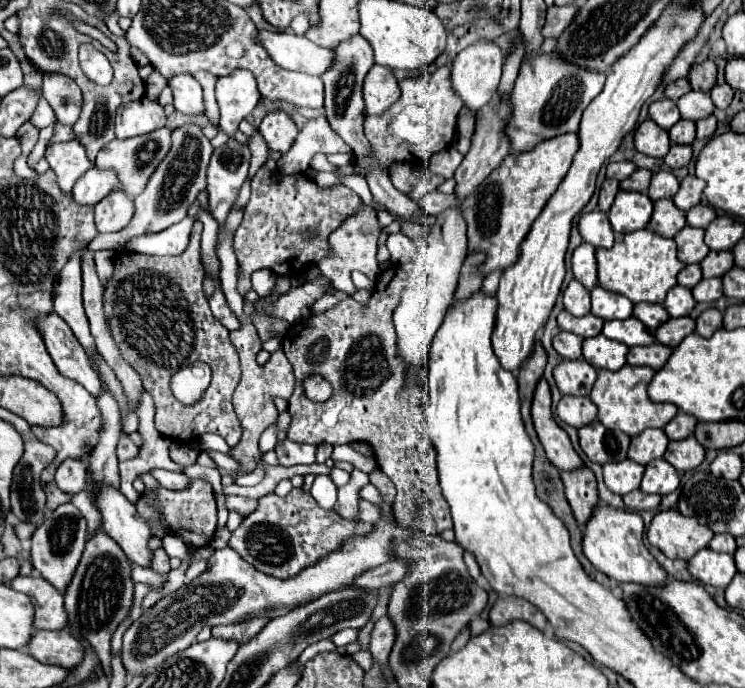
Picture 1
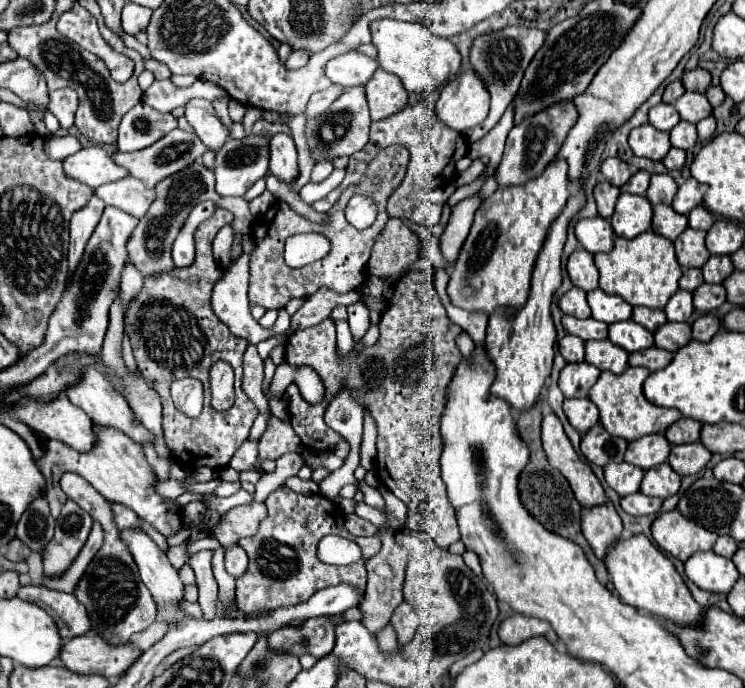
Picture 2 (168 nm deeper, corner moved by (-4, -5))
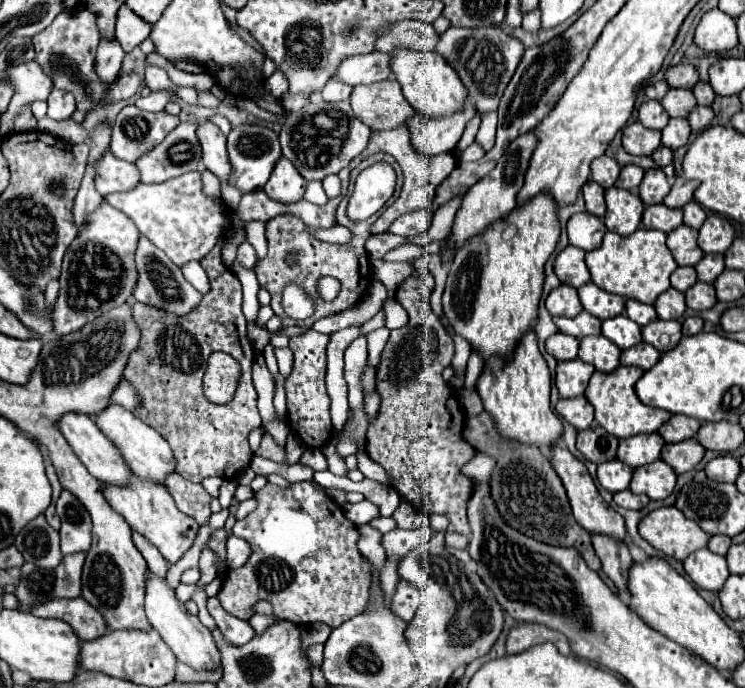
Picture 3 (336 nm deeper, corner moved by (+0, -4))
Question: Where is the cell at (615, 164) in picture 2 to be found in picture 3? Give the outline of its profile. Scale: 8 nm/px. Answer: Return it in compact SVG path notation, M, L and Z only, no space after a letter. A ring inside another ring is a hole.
M602 155L602 157L592 161L592 179L598 185L602 185L604 189L614 187L618 175L620 175L620 165L616 163L616 159L612 159L608 155Z

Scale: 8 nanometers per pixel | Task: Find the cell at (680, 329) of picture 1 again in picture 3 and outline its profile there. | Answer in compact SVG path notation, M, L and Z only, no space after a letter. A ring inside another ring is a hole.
M656 319L642 327L642 337L646 343L654 345L660 353L674 349L682 339L682 325L678 321Z

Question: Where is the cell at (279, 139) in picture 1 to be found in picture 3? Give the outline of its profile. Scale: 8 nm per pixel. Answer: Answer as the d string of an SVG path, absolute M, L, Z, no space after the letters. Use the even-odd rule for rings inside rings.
M286 157L278 159L278 165L274 167L274 173L270 175L270 181L264 185L264 191L274 199L282 203L294 203L302 199L306 189L306 179L286 161Z

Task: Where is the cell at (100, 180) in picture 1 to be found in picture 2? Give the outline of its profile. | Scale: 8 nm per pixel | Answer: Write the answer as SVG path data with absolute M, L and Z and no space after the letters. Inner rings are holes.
M132 176L124 178L122 182L110 182L106 186L100 186L94 192L106 204L120 208L132 214L134 218L142 218L156 198L154 188L146 188L142 182L138 182L138 178L132 178Z

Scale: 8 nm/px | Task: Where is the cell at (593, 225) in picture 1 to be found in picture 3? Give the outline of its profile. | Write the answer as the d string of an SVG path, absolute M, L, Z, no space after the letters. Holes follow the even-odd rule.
M576 213L568 221L568 239L570 245L580 247L584 251L592 251L600 247L602 237L606 233L606 225L602 219L594 217L592 213Z

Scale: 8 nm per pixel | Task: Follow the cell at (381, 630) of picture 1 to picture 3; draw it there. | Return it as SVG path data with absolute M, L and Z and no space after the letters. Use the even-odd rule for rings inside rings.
M400 581L398 587L396 587L396 593L394 593L394 599L392 599L392 611L402 621L410 623L414 613L418 611L420 601L422 601L422 597L420 597L418 587L414 587L406 581Z

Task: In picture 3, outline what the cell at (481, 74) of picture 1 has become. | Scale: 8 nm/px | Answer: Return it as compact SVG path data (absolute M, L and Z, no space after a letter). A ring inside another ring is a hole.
M466 99L466 109L462 109L462 113L454 113L450 117L426 119L420 113L416 113L410 121L406 121L412 135L412 145L424 157L434 157L438 153L452 151L460 141L466 123L474 115L476 115L476 105L470 99Z

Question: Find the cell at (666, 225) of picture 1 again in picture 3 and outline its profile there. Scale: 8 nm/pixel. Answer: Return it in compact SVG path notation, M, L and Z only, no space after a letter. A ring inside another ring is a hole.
M650 205L644 209L642 225L646 229L658 229L670 233L678 225L682 225L682 209L670 209L666 205Z

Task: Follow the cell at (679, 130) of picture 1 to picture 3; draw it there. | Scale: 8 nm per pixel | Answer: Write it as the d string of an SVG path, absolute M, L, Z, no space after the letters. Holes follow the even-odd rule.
M670 119L670 123L662 129L662 145L670 147L672 151L686 145L690 137L688 119Z

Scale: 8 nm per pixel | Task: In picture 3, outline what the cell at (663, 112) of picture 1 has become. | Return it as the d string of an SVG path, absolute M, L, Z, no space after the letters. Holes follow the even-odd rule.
M646 101L642 103L642 107L638 109L640 115L640 123L648 129L658 129L662 131L666 127L666 123L670 121L670 115L666 113L666 109L662 107L660 101Z

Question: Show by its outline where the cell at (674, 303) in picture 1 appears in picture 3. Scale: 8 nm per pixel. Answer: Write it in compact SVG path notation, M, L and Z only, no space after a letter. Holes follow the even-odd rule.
M668 289L656 299L656 313L660 319L680 319L686 311L684 293L678 289Z

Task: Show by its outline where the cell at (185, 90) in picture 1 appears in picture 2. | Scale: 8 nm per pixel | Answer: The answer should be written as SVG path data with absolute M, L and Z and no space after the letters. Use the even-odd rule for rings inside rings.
M194 100L186 104L186 120L192 124L194 132L208 150L218 152L228 140L228 128L218 120L212 104L208 100Z

